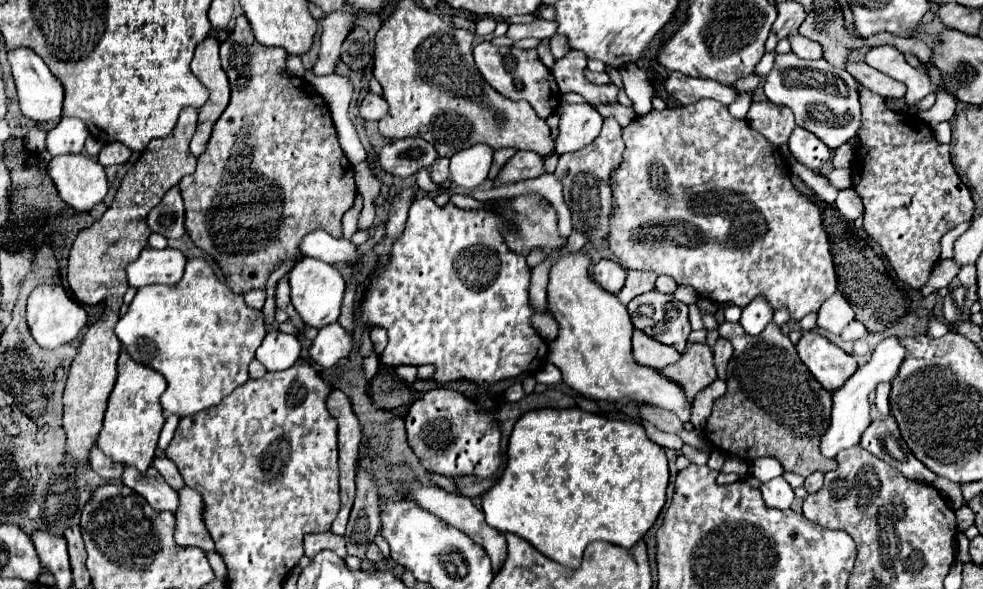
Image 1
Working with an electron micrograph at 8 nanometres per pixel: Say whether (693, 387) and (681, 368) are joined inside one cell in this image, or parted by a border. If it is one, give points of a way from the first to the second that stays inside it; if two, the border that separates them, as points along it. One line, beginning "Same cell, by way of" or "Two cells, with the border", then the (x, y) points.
Same cell, by way of (688, 378)

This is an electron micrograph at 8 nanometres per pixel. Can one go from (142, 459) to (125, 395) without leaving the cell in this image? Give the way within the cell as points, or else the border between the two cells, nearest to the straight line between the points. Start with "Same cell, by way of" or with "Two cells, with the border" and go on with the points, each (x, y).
Same cell, by way of (132, 455)

